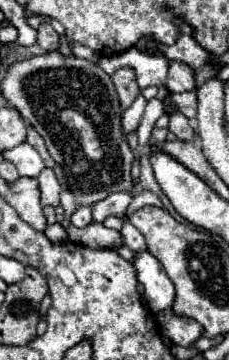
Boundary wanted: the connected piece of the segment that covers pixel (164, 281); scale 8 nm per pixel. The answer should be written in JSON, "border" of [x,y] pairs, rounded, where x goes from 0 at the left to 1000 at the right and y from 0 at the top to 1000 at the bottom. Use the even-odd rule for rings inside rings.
{"border":[[[616,697],[590,703],[581,742],[598,758],[598,781],[624,786],[633,797],[633,819],[624,819],[633,847],[668,869],[703,869],[738,858],[764,836],[764,803],[729,758],[703,747],[694,725],[651,697]]]}

